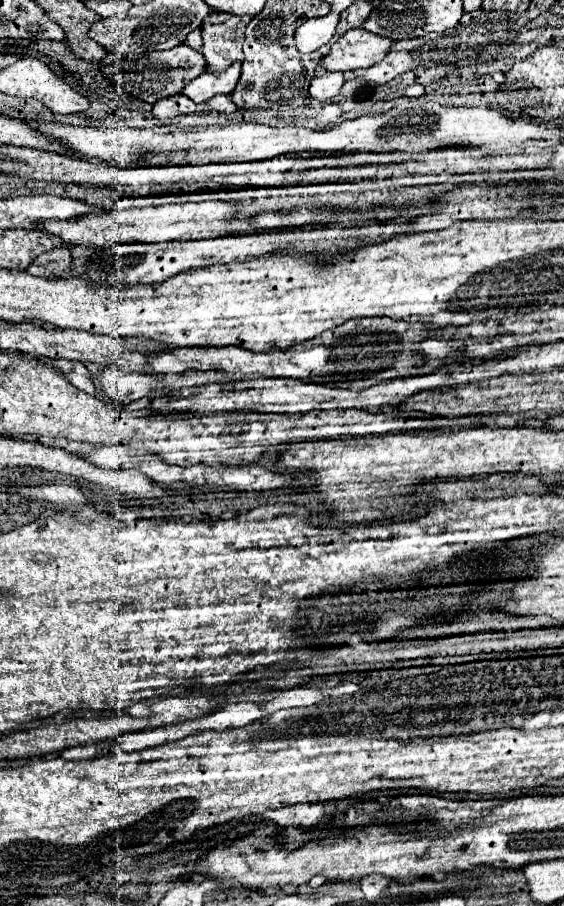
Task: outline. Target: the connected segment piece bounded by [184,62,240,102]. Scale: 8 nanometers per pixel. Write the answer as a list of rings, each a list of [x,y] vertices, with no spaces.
[[[234,62],[228,70],[224,72],[204,72],[196,80],[192,80],[186,88],[184,94],[192,102],[206,102],[216,94],[230,94],[240,78],[240,62]]]

